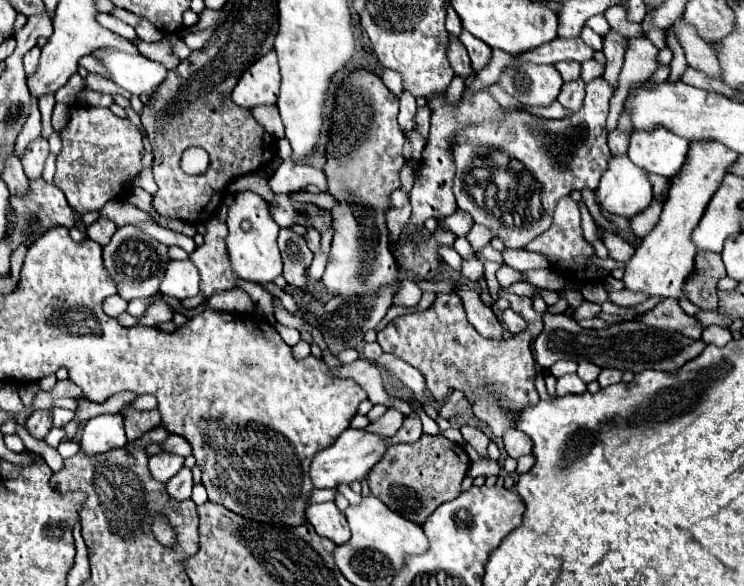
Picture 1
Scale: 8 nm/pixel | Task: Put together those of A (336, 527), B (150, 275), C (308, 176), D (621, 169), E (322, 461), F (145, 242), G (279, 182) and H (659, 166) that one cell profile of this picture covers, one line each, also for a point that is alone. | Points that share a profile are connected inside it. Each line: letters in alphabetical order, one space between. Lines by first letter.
A
B F
C G
D
E
H

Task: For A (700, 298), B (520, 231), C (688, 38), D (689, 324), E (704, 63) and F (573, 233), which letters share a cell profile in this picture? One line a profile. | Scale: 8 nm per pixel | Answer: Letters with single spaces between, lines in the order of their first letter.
A
B
C E
D
F

